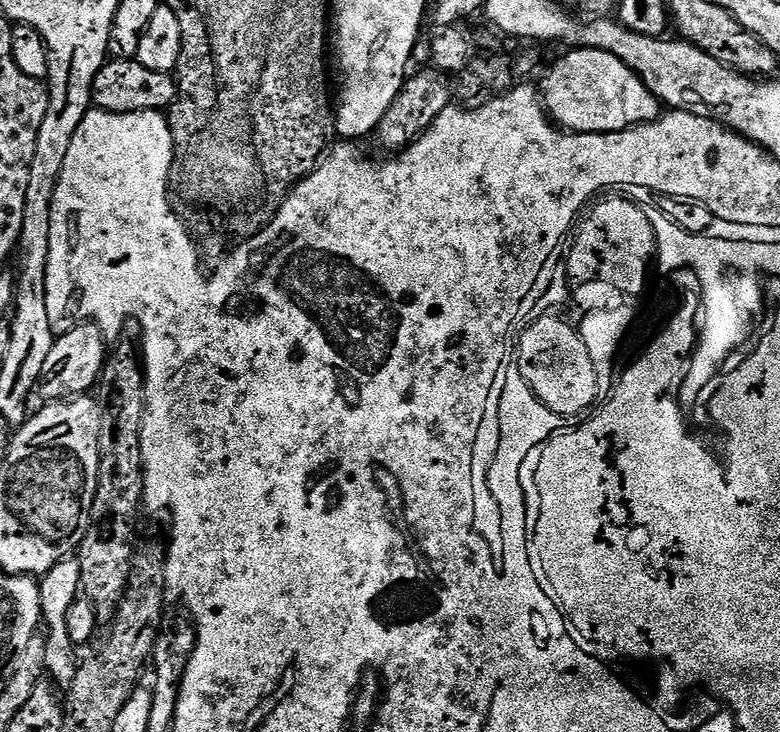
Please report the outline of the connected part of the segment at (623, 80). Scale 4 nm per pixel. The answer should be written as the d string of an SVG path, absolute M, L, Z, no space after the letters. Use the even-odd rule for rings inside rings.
M572 48L552 69L548 72L548 77L544 80L544 96L542 92L542 104L547 115L552 117L554 108L564 108L572 112L572 116L578 116L580 122L580 134L584 134L584 120L586 124L586 134L610 134L610 74L614 74L614 84L618 82L622 88L626 88L626 104L630 102L628 88L630 80L628 76L633 72L621 62L618 57L603 52L600 48Z

